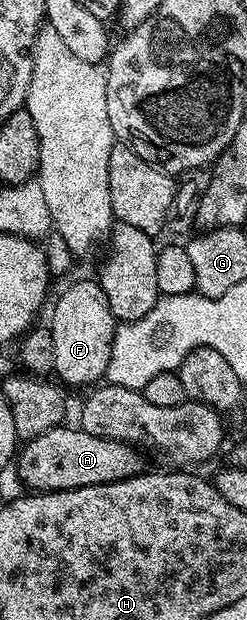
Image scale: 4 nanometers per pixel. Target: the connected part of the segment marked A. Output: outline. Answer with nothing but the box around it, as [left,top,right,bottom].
[16,424,143,493]

